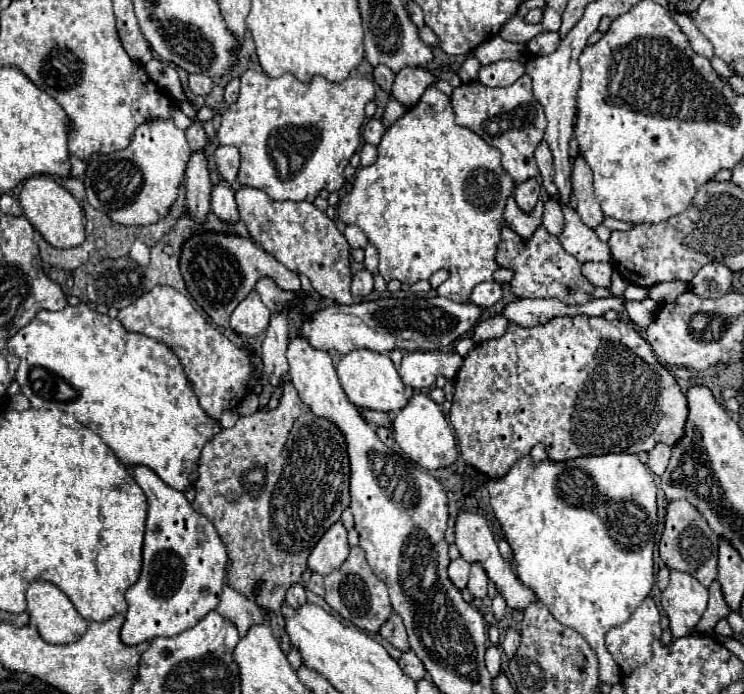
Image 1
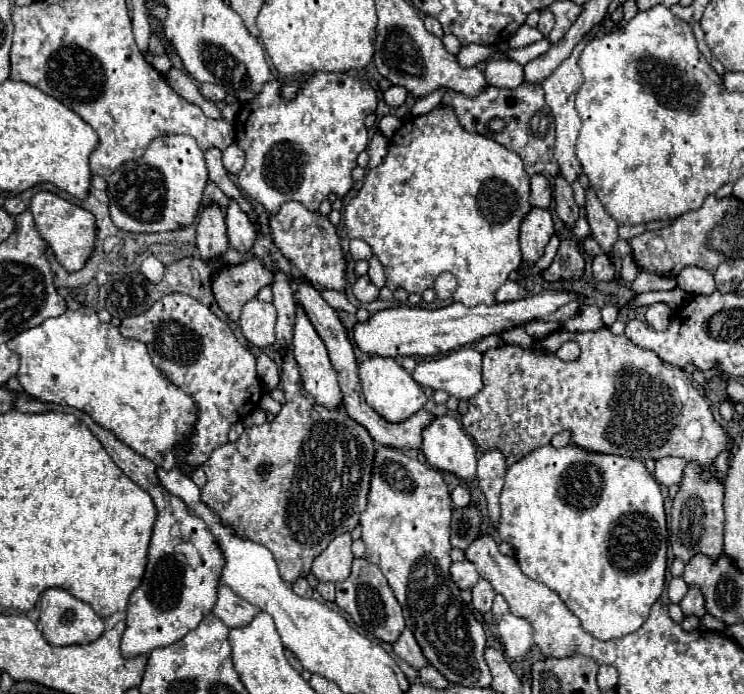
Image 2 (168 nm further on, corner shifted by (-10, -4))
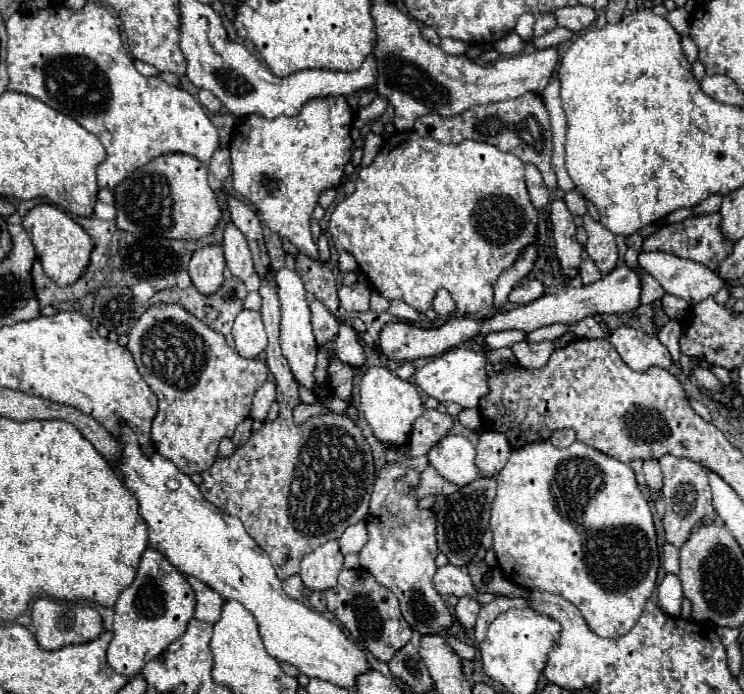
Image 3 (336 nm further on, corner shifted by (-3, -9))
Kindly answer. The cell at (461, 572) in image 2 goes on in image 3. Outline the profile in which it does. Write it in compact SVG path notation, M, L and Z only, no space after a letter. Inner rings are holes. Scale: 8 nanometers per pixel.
M444 565L438 567L434 579L434 589L440 595L456 595L456 597L478 597L476 587L472 585L470 575L454 565Z

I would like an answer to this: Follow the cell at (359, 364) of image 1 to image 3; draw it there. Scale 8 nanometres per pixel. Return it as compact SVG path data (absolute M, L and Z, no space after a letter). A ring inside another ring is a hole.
M370 367L360 381L360 409L374 431L374 437L384 447L404 447L408 445L408 437L412 433L414 421L422 415L422 399L418 387L410 381L400 379L390 373L386 367Z

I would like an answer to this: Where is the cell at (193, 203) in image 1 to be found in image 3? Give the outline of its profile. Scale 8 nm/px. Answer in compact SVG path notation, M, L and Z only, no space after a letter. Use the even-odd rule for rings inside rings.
M208 245L192 255L188 275L200 293L212 295L224 283L224 269L226 263L222 249L216 245Z

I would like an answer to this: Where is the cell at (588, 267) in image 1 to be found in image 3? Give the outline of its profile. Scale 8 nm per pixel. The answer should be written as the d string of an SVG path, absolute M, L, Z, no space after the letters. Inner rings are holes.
M590 259L580 265L580 279L582 279L582 283L594 283L594 281L598 281L600 277L602 277L602 275L600 275L598 267L596 267Z

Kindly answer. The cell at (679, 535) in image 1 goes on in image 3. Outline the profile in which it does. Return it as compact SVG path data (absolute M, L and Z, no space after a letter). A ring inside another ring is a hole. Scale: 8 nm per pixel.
M664 455L658 459L660 469L662 469L662 495L666 501L666 515L664 515L664 529L666 529L666 541L672 545L680 547L690 531L702 523L710 523L716 519L716 513L712 509L712 493L708 485L706 471L700 463L686 459L686 457L674 457L674 455Z

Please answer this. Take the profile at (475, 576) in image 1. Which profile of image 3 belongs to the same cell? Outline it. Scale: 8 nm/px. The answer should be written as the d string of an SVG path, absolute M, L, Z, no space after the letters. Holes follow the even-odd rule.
M460 597L456 607L454 607L454 615L456 615L456 621L464 627L464 629L472 629L474 623L476 623L476 617L478 617L478 611L480 611L480 605L476 599L472 597Z

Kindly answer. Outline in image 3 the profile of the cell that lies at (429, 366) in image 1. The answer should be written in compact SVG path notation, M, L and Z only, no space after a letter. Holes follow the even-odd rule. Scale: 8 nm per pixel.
M450 349L424 367L416 369L416 385L430 397L446 403L458 403L462 407L478 407L478 401L488 393L488 373L486 373L486 353L472 349Z

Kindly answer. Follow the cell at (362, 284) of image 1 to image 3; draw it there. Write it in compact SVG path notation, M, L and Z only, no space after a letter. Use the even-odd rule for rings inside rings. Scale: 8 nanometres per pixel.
M354 283L354 285L342 285L338 289L338 299L340 299L340 305L346 309L346 311L368 311L370 305L370 285L368 283Z

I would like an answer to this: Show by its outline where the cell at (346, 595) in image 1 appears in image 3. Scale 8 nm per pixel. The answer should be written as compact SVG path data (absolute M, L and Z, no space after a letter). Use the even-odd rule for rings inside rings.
M342 569L338 575L338 585L326 591L326 599L328 611L332 611L336 619L350 631L350 635L380 661L388 663L396 651L400 651L412 639L412 629L400 613L396 595L376 583L366 569Z

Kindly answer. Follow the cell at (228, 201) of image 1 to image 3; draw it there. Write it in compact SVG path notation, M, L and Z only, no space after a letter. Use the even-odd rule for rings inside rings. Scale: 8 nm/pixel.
M232 223L224 231L222 249L224 249L224 257L226 257L226 267L230 269L230 273L234 277L238 277L240 281L246 281L254 273L252 253L248 249L246 237Z

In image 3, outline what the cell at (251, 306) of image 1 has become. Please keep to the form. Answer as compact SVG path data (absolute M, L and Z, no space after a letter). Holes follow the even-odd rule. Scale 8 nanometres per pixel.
M242 309L234 321L232 337L236 343L236 351L244 359L254 359L266 349L266 331L258 311Z

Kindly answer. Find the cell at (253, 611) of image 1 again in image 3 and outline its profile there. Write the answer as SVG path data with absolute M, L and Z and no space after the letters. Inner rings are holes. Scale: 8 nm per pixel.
M186 577L188 583L192 585L194 593L196 593L196 609L194 609L194 617L200 619L200 621L206 621L206 623L216 623L220 619L220 613L222 613L222 603L224 599L214 591L210 589L208 585L204 585L202 581L198 581L196 577Z

